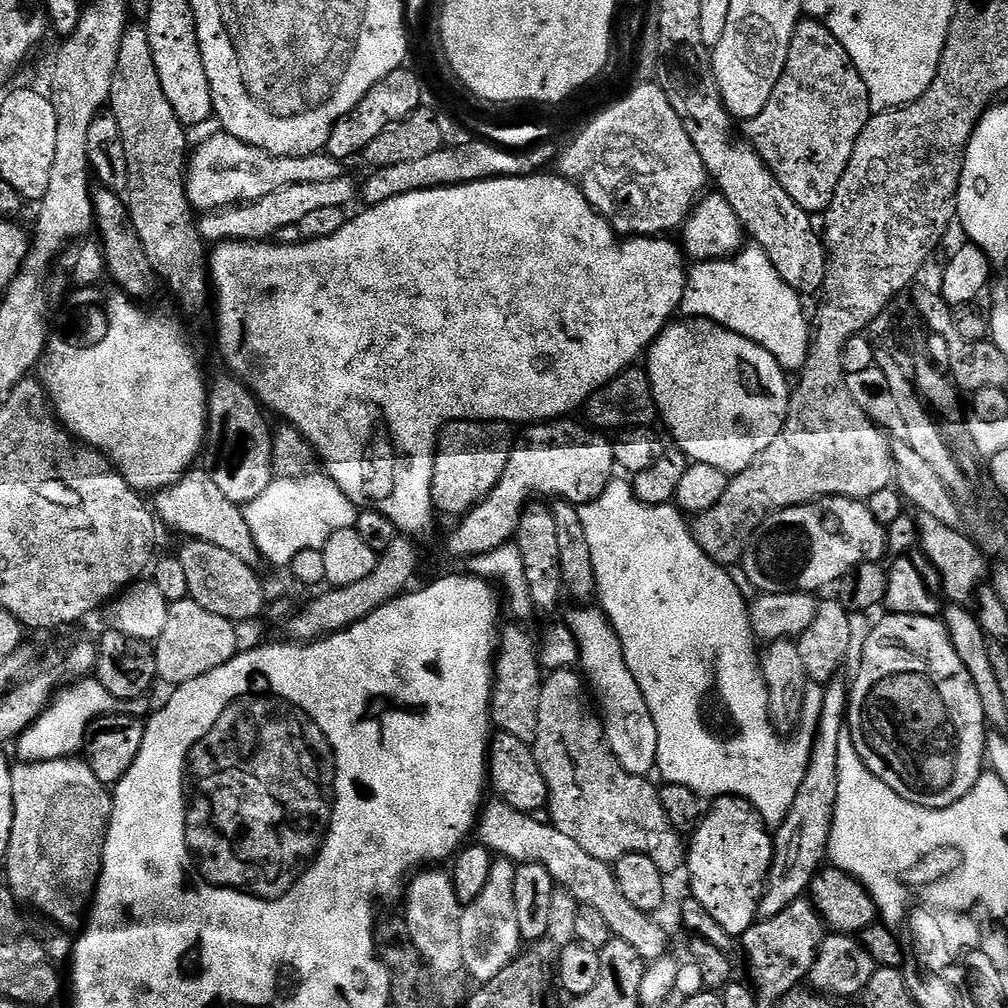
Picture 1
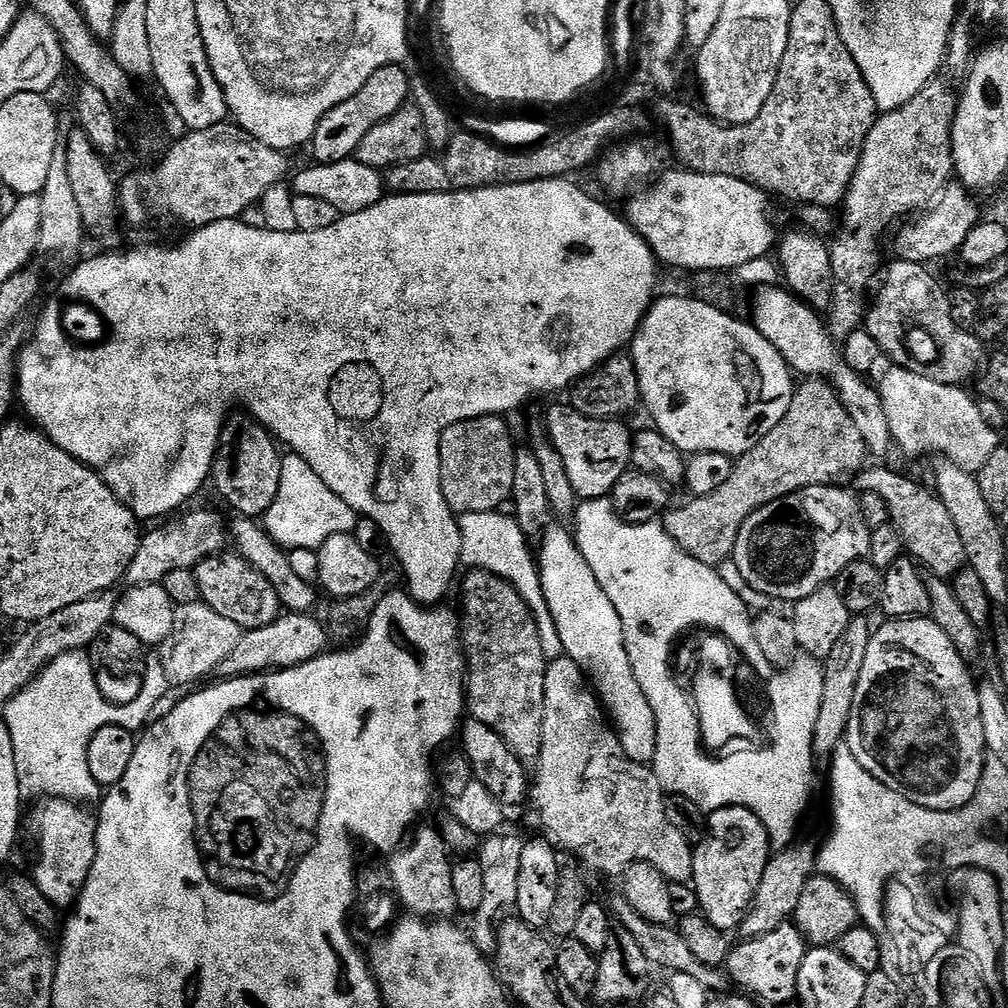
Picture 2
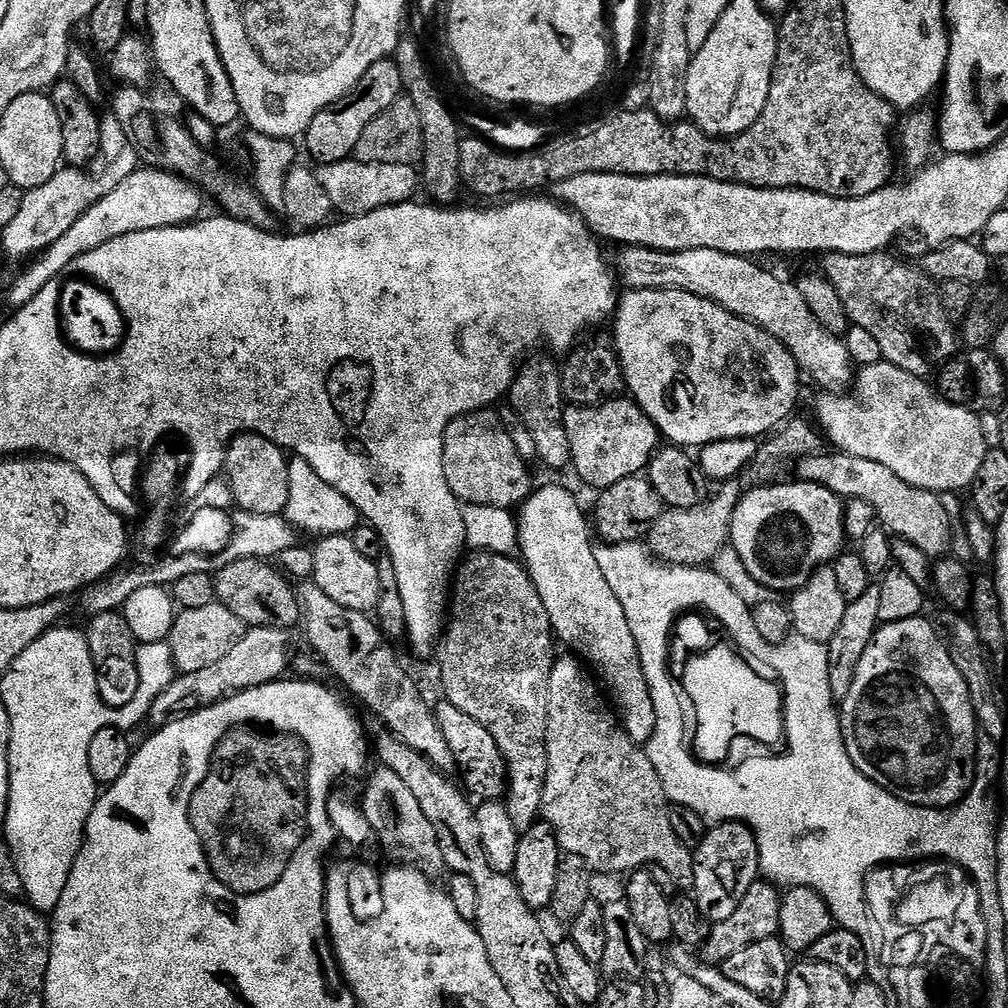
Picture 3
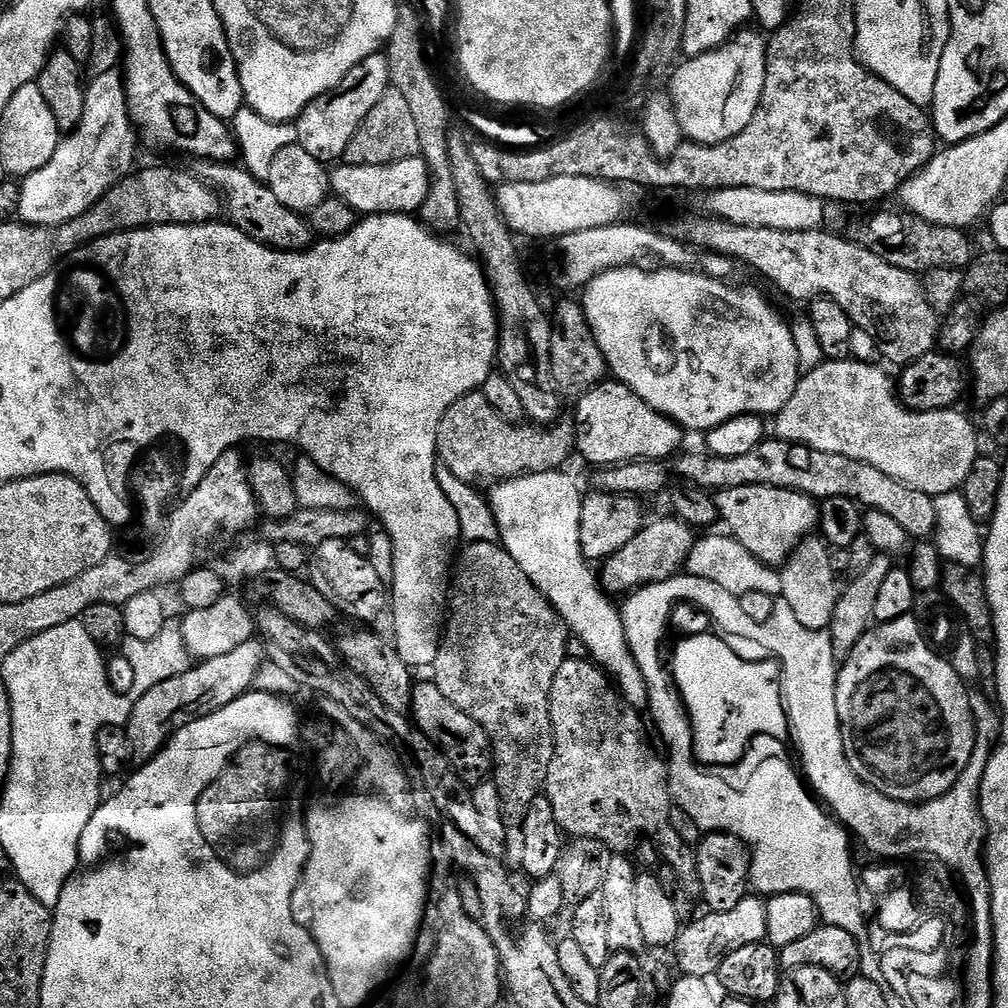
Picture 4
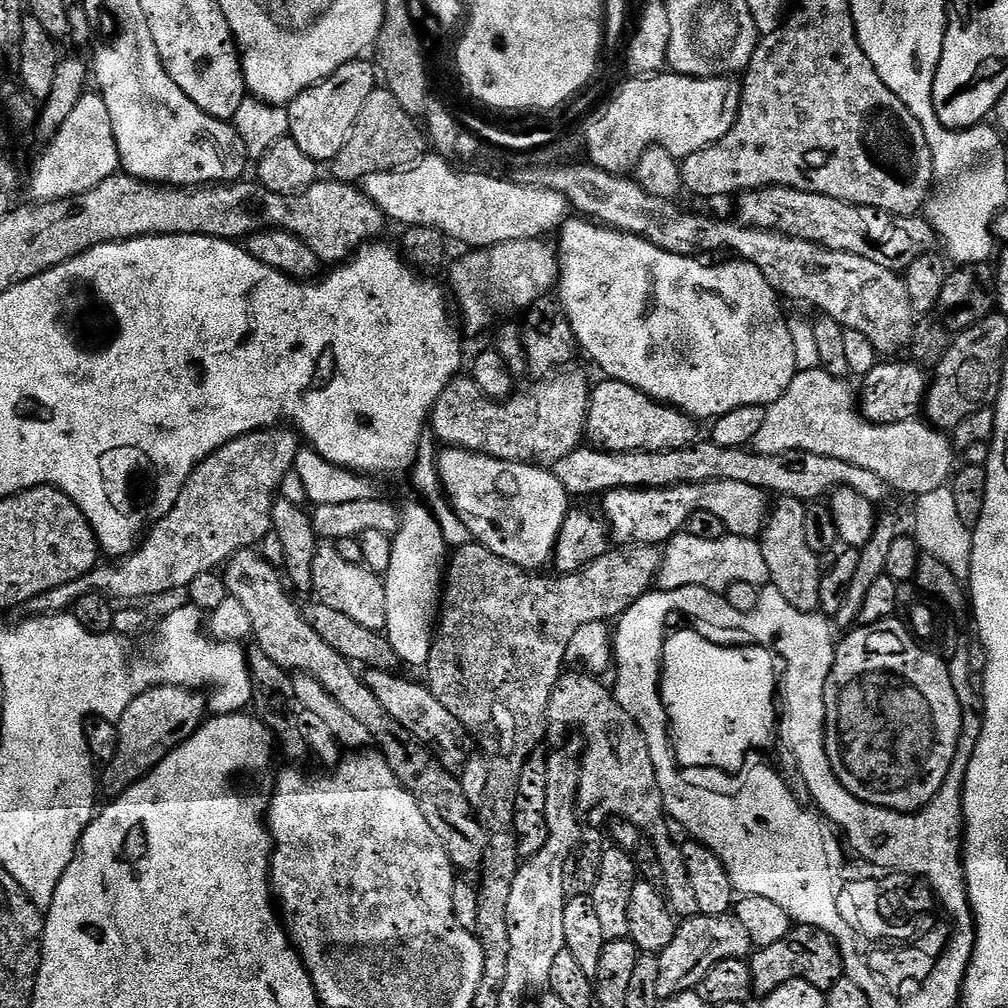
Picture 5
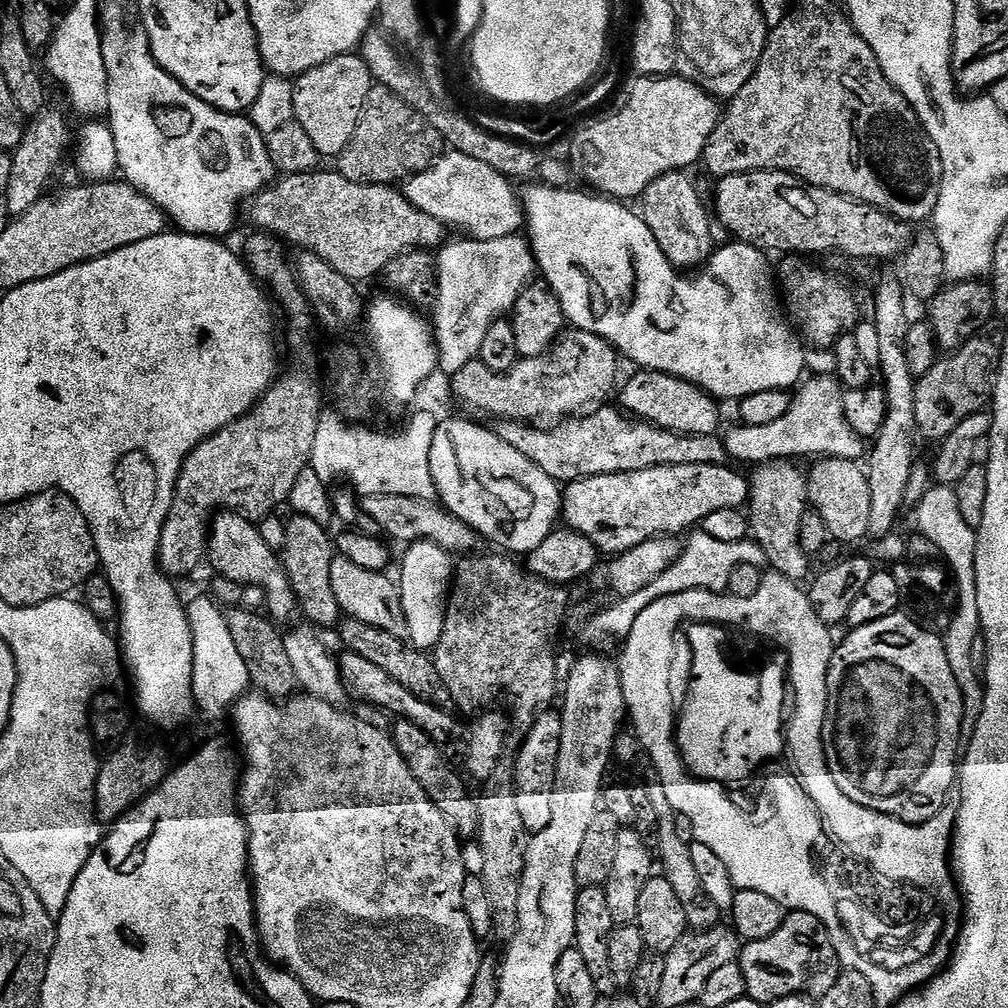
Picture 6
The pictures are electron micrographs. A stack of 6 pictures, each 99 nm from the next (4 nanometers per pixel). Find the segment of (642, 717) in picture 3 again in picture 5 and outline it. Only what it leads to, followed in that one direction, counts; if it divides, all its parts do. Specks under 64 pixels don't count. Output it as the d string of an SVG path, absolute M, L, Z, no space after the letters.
M445 447L438 456L442 487L469 533L484 544L498 558L506 558L519 568L540 570L544 563L553 559L556 539L562 530L562 522L570 511L570 497L555 471L537 466L532 462L500 460L482 452L471 452L468 448Z

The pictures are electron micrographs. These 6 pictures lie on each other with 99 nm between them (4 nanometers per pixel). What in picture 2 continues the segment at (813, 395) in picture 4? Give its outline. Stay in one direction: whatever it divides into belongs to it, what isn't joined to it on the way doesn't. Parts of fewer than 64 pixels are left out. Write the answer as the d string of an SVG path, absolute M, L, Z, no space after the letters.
M892 366L889 369L878 383L878 391L893 445L908 456L933 455L949 460L967 472L980 472L990 454L1001 447L1002 440L1001 433L986 426L982 414L978 414L977 401L971 400L963 387L931 380L910 371L907 366Z

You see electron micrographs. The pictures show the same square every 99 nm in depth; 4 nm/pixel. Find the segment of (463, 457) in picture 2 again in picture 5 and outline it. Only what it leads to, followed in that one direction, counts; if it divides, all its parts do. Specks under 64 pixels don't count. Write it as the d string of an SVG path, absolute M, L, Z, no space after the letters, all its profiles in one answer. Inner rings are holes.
M544 378L533 388L517 391L503 402L491 405L492 412L472 416L471 379L452 380L438 398L430 417L430 428L441 445L468 448L500 460L555 462L581 447L588 427L588 404L592 388L584 380ZM436 431L436 432L435 432Z

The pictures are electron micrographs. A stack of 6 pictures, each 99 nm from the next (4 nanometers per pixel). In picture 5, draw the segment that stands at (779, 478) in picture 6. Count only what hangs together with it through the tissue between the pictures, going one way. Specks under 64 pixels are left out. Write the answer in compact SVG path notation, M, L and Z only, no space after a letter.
M785 496L781 504L771 509L768 523L764 525L762 545L766 563L772 575L771 583L782 593L795 608L803 612L814 612L820 607L820 578L822 575L821 557L806 542L806 504L795 496Z

